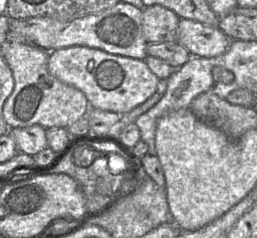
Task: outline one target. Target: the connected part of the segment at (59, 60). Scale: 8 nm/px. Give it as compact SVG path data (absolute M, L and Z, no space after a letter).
M80 45L50 51L48 70L59 81L81 90L86 95L90 108L121 115L150 98L156 92L160 80L145 60Z

